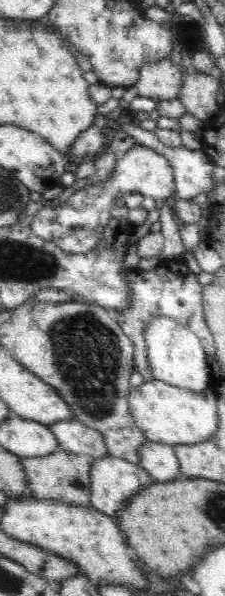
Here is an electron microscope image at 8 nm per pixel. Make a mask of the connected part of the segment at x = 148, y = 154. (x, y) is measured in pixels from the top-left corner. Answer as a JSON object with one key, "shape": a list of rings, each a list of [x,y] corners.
{"shape":[[[135,145],[127,151],[123,159],[118,161],[107,181],[82,187],[64,204],[54,209],[49,206],[42,207],[35,213],[31,229],[35,235],[56,244],[67,253],[85,254],[97,246],[102,238],[115,199],[129,192],[153,197],[158,203],[175,197],[176,185],[171,163],[151,148]]]}

